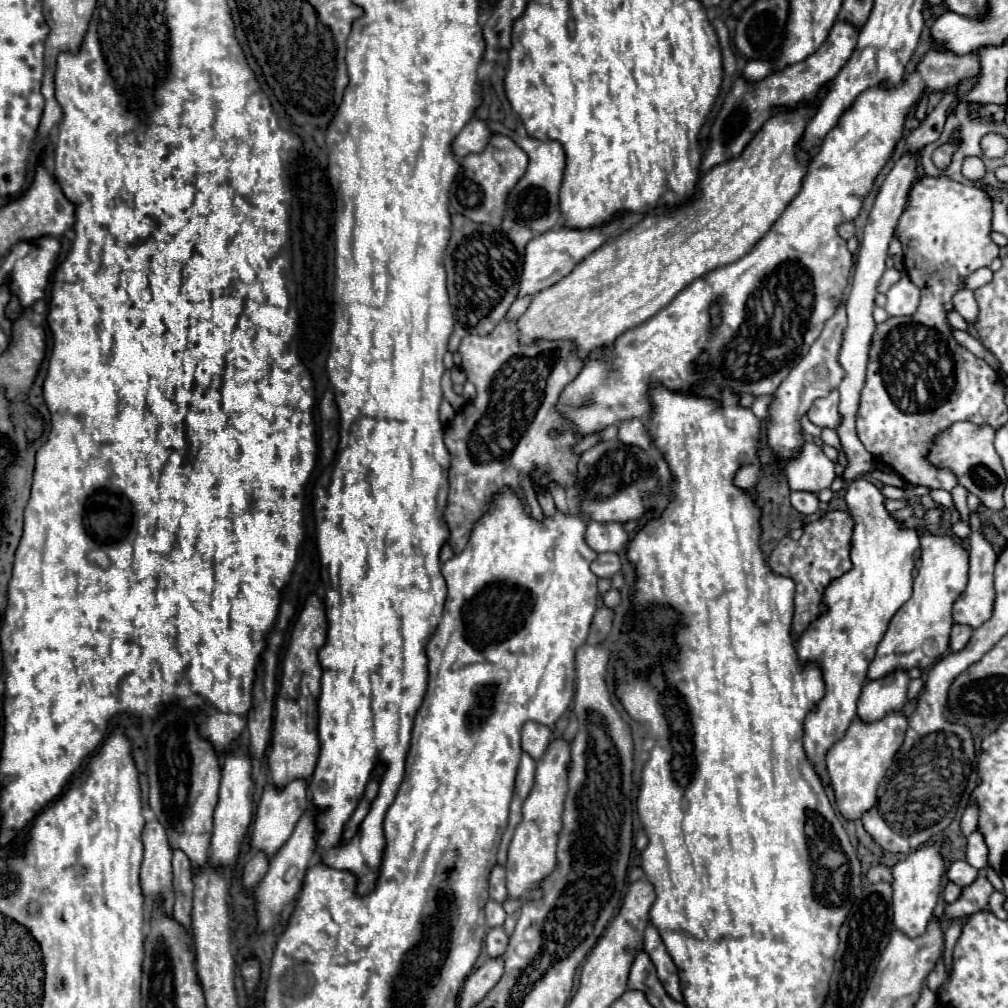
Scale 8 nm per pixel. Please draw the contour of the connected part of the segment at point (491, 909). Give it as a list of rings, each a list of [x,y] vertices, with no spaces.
[[[490,899],[490,901],[486,903],[486,923],[488,923],[490,927],[498,927],[498,925],[504,923],[504,919],[506,919],[506,913],[504,913],[502,905]]]

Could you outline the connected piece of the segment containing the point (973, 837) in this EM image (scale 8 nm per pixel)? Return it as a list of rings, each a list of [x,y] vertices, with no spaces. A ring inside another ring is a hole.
[[[974,829],[968,837],[968,851],[966,851],[966,861],[976,867],[982,869],[988,865],[988,847],[984,843],[984,837],[978,829]]]

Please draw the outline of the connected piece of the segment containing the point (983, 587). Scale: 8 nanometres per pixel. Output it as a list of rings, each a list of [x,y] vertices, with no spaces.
[[[972,511],[970,513],[970,537],[968,537],[968,545],[970,545],[970,579],[968,579],[968,587],[964,589],[964,593],[956,599],[954,603],[954,621],[956,623],[964,623],[970,627],[980,627],[982,623],[986,623],[992,617],[992,609],[994,609],[994,565],[996,565],[996,553],[992,551],[990,543],[982,537],[980,533],[980,511]]]

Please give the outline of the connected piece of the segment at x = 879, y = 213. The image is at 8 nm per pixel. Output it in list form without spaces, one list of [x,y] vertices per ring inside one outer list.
[[[904,153],[896,165],[892,167],[892,171],[888,173],[888,177],[884,179],[874,207],[870,211],[868,223],[864,227],[864,235],[862,235],[862,245],[860,245],[860,255],[856,261],[856,269],[854,269],[854,277],[852,277],[852,285],[850,285],[850,293],[848,293],[848,301],[846,301],[846,309],[848,309],[848,327],[844,331],[844,341],[842,341],[842,349],[840,349],[840,363],[846,371],[844,381],[840,383],[838,391],[840,391],[840,413],[842,413],[842,423],[836,429],[842,441],[842,451],[848,455],[850,465],[846,467],[842,479],[854,479],[862,473],[868,473],[872,469],[876,469],[876,463],[872,459],[872,455],[866,451],[866,447],[860,443],[860,439],[856,439],[856,427],[854,427],[854,419],[856,419],[856,407],[858,407],[858,399],[860,399],[860,387],[864,385],[866,379],[866,363],[868,363],[868,349],[870,349],[870,341],[872,341],[872,333],[876,329],[876,323],[872,319],[872,309],[874,309],[874,297],[876,297],[876,283],[882,277],[884,269],[886,269],[886,257],[888,257],[888,245],[890,239],[894,235],[894,227],[898,223],[898,217],[904,211],[908,193],[912,189],[912,185],[918,179],[918,153],[910,155]]]

